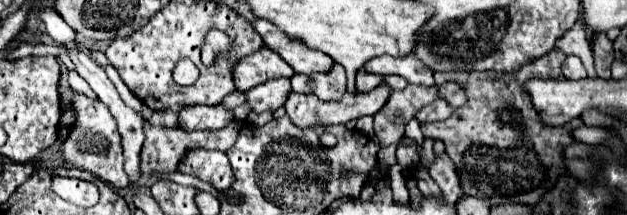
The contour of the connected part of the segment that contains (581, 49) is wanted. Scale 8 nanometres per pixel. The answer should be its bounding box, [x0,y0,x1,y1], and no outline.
[555,21,597,77]

